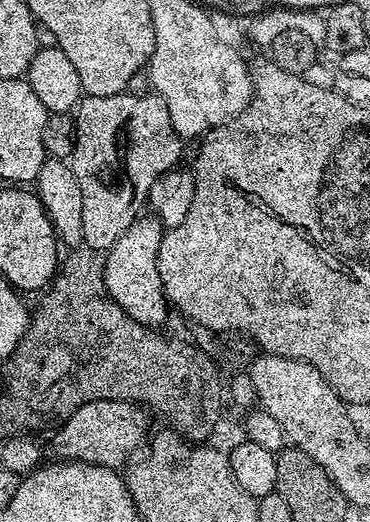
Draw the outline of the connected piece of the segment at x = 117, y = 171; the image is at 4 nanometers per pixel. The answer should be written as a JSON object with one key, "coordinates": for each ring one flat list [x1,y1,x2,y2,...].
{"coordinates":[[155,91,131,92,84,96,73,110,75,149,69,164,81,186,83,245,89,249,111,249,144,212,154,181,178,162,181,141,162,96]]}

